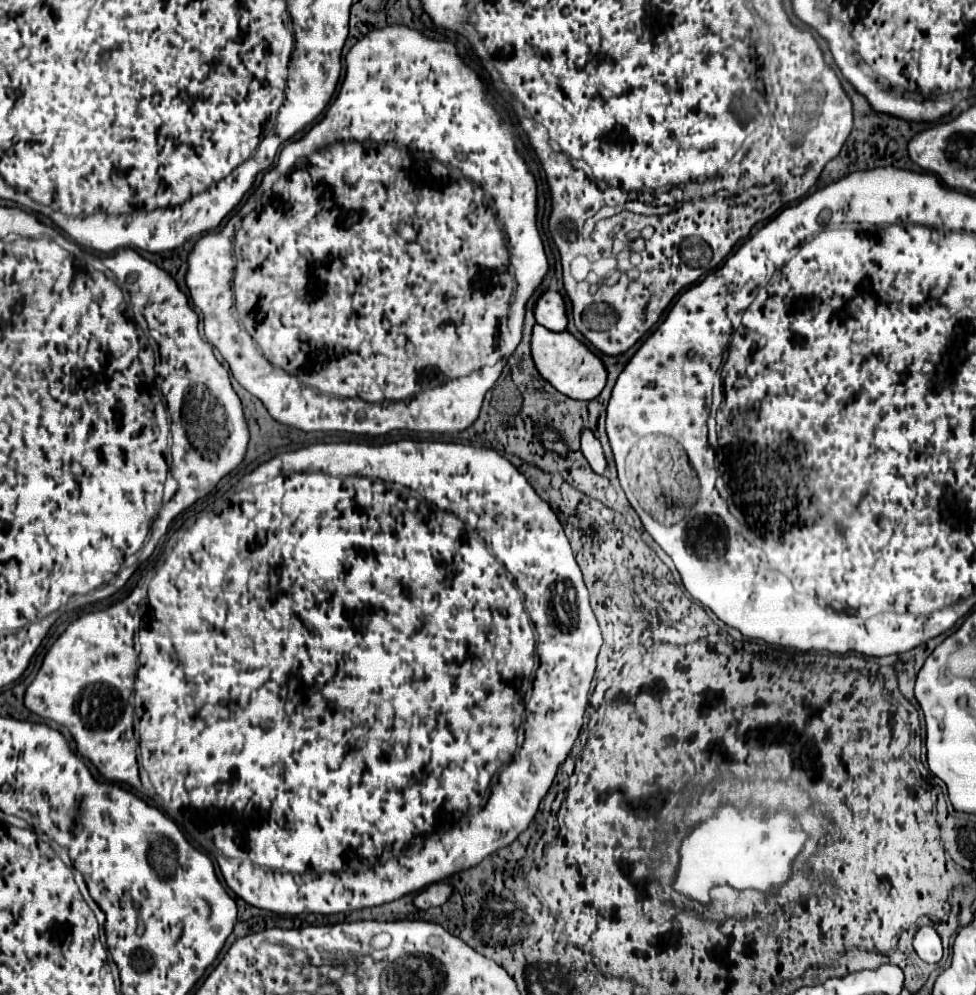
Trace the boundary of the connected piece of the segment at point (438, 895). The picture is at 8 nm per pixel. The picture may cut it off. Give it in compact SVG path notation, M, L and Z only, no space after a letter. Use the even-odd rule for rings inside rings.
M433 883L427 889L419 891L413 899L413 905L421 911L429 909L429 907L437 907L443 905L451 895L451 885L449 883Z

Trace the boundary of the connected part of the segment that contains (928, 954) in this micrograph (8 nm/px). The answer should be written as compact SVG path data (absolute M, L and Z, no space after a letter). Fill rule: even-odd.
M925 925L921 927L915 937L913 937L913 947L917 951L917 955L925 961L925 963L937 963L943 957L943 947L941 947L941 939L935 931L933 925Z

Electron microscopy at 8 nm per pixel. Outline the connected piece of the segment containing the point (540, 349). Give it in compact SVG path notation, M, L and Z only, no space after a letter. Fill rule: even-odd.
M537 323L531 333L531 357L533 357L533 363L535 363L537 371L541 373L541 377L545 381L549 381L557 391L561 391L563 395L567 395L571 399L591 401L605 387L607 371L605 371L601 359L567 331L553 333Z

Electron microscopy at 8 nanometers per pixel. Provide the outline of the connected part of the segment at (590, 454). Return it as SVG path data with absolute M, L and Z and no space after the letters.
M583 429L581 431L581 451L585 455L585 459L589 461L591 469L595 473L603 473L605 469L605 457L603 457L603 449L601 449L601 443L599 439L589 431L589 429Z

